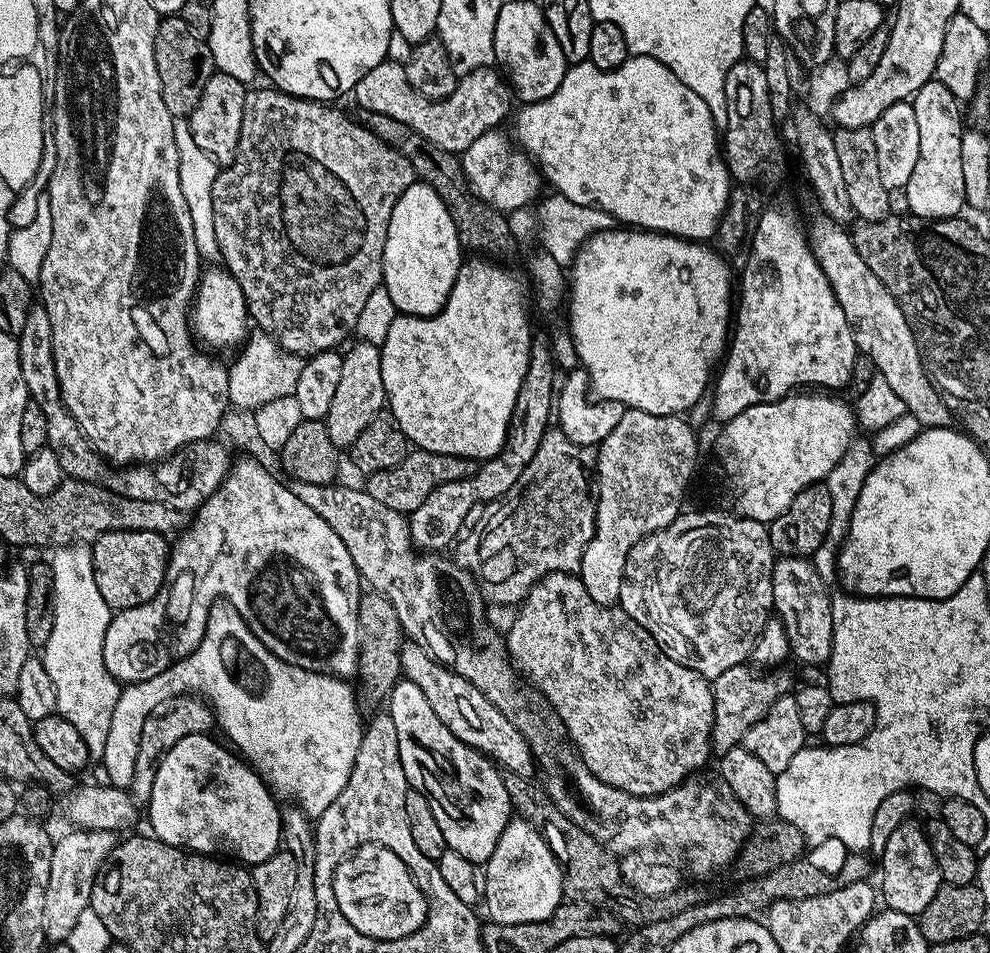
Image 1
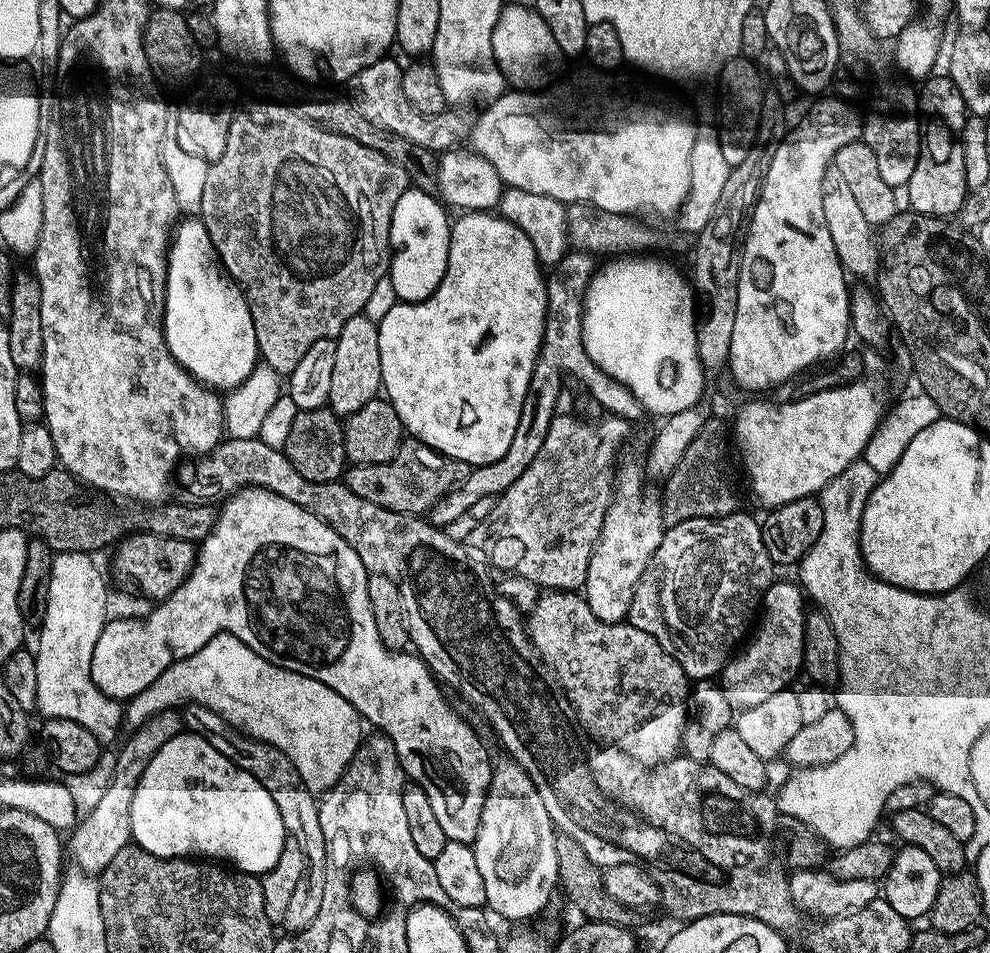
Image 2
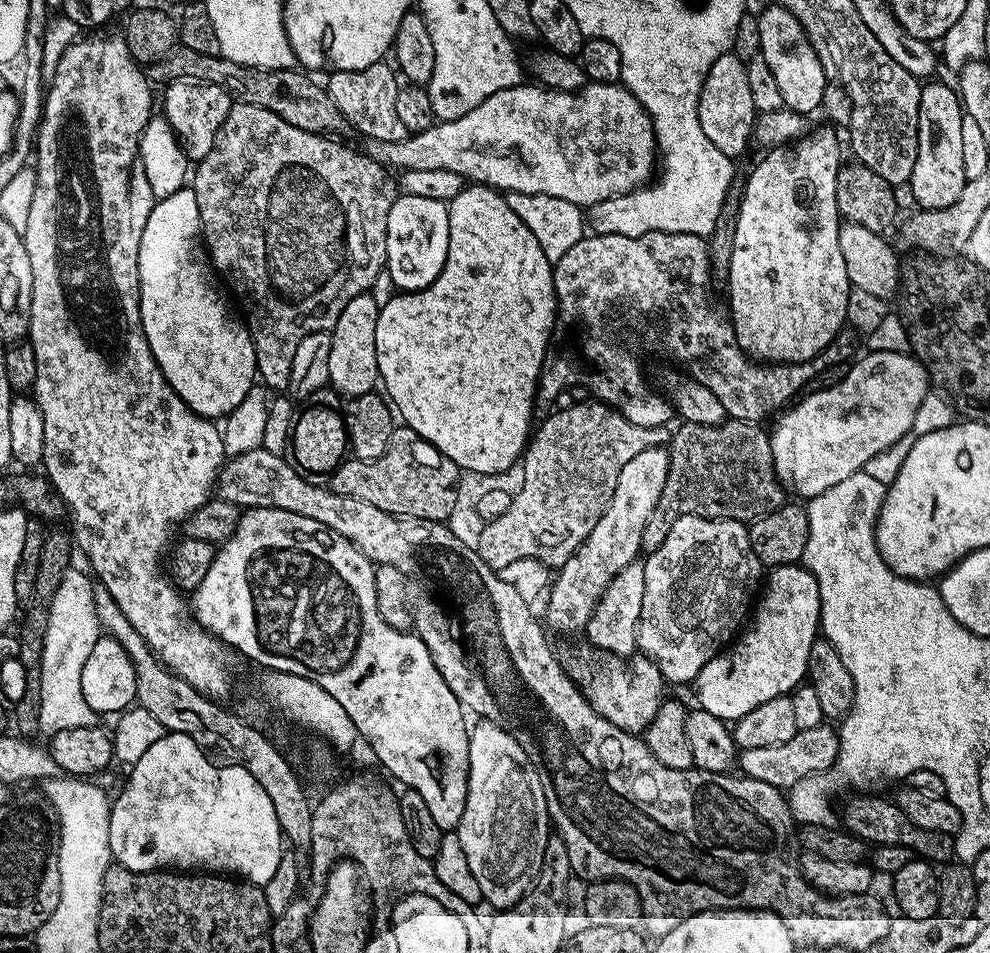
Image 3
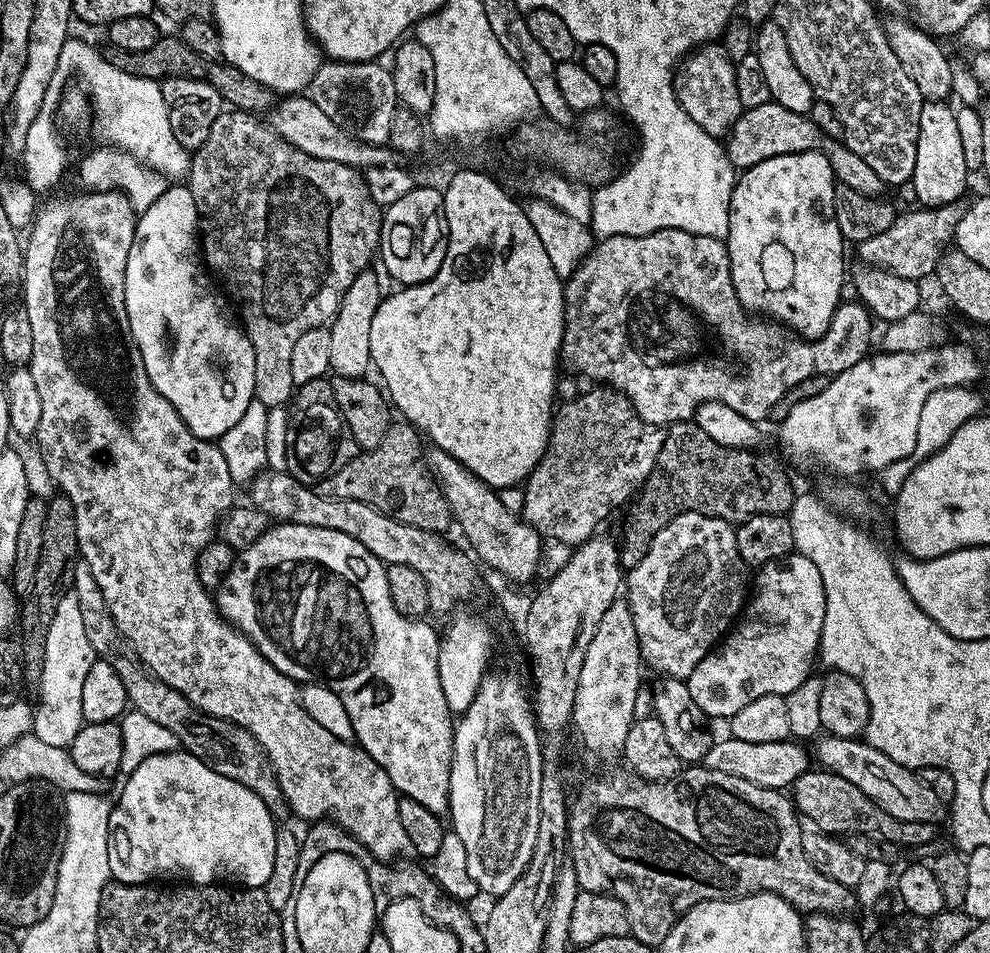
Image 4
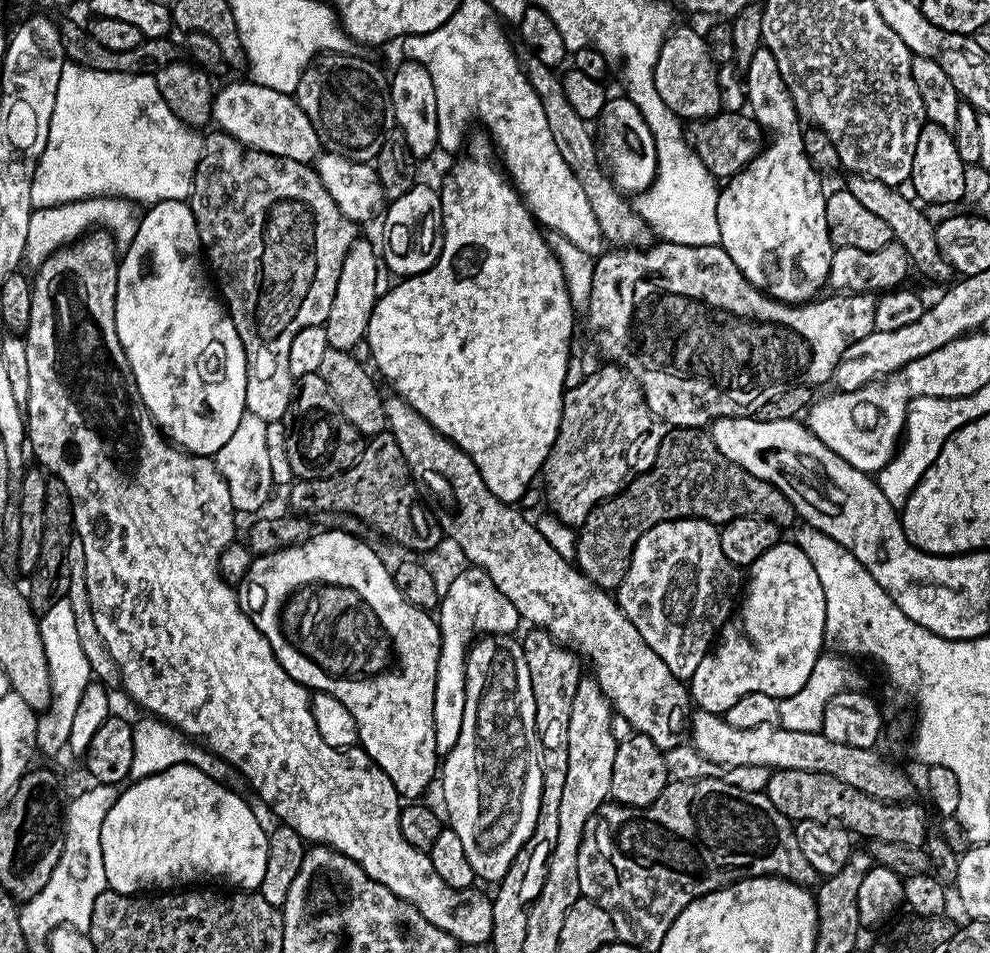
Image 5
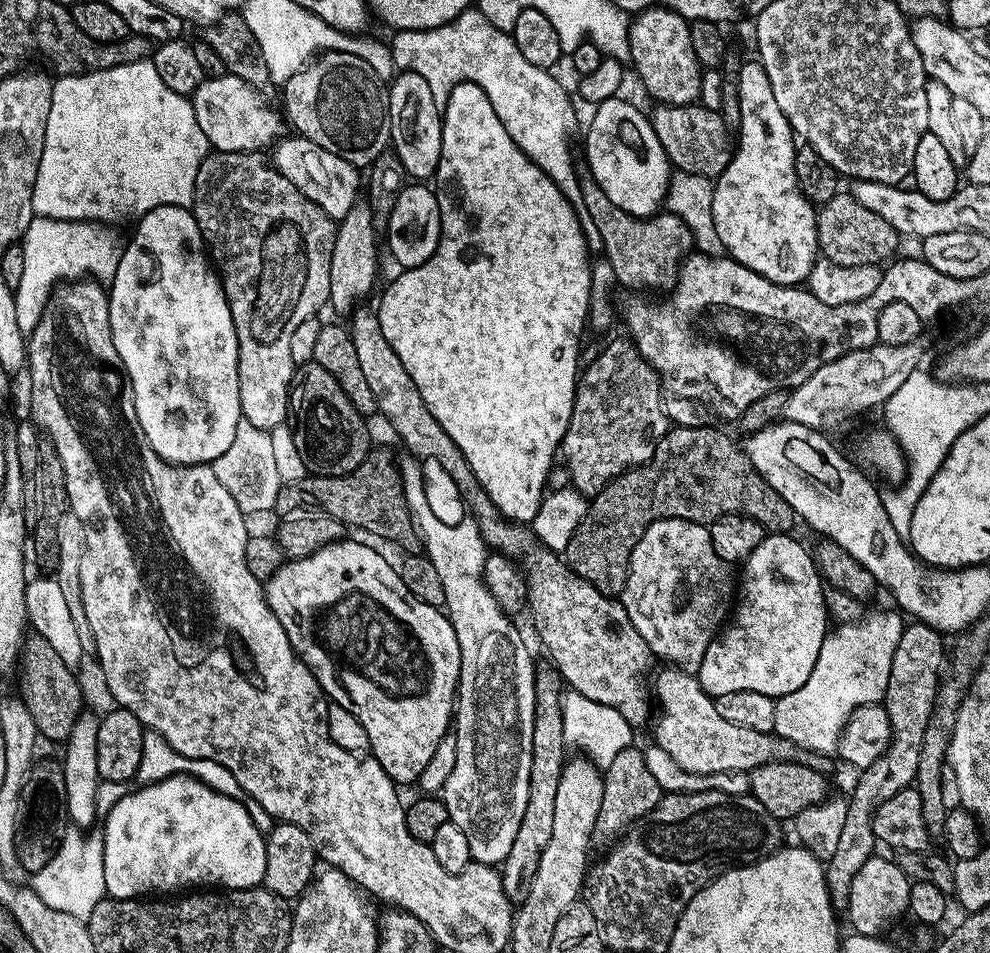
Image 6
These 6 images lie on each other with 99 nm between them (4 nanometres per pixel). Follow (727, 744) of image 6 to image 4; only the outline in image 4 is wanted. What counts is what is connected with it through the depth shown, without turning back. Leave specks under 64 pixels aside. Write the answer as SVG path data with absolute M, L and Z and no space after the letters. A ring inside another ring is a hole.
M824 734L815 744L814 760L815 763L816 760L820 763L817 765L823 771L838 774L846 778L846 782L858 786L858 790L862 790L862 794L866 794L866 798L874 801L879 808L886 810L886 814L891 814L902 822L930 822L935 825L941 823L943 816L945 819L945 800L938 798L938 794L934 794L934 790L930 790L930 786L922 782L920 775L913 769L894 762L894 758L886 758L886 754L874 750L874 746L870 746L863 739L847 740L841 736Z

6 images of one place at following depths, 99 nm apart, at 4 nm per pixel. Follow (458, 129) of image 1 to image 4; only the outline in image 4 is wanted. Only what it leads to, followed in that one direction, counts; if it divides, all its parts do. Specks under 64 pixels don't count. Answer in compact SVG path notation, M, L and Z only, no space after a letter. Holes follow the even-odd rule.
M328 60L321 63L308 85L307 95L338 126L342 126L351 136L358 137L367 144L387 145L390 138L390 122L394 122L394 110L398 106L398 97L394 90L394 78L387 67L380 62L346 62L345 60Z

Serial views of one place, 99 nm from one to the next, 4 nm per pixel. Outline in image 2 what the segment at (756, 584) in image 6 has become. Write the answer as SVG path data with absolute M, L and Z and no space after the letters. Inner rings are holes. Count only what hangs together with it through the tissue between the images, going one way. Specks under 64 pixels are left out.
M777 579L766 589L762 611L750 639L729 659L718 676L719 687L733 709L758 706L758 702L766 702L766 698L789 687L793 683L791 680L801 675L804 667L804 604L806 593L799 583Z

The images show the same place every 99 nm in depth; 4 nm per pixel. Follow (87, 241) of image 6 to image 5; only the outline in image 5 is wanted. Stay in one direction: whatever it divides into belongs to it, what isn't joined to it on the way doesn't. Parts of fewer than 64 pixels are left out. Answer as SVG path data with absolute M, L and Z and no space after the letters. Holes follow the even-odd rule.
M86 196L82 200L49 208L33 208L30 214L30 226L26 230L24 260L32 263L32 266L38 266L52 252L56 252L66 244L73 244L93 230L107 230L113 237L127 242L134 238L139 225L137 205L131 200L121 200L115 196Z

